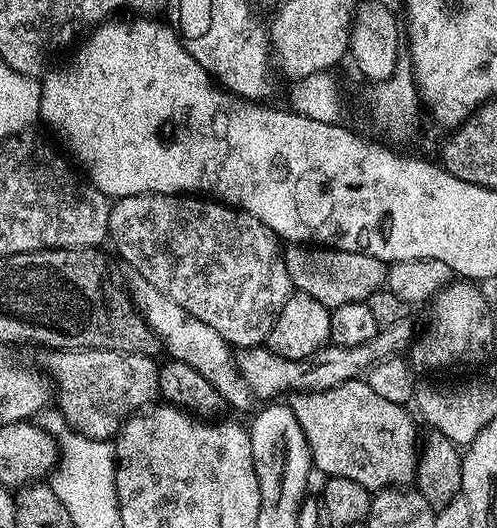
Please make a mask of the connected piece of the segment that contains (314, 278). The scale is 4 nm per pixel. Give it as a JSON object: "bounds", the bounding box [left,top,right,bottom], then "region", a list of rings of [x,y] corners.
{"bounds":[284,244,387,308],"region":[[[290,244],[285,247],[284,257],[291,287],[295,291],[312,296],[312,300],[320,300],[320,304],[331,308],[340,304],[365,302],[377,290],[386,286],[387,263],[365,252]]]}

